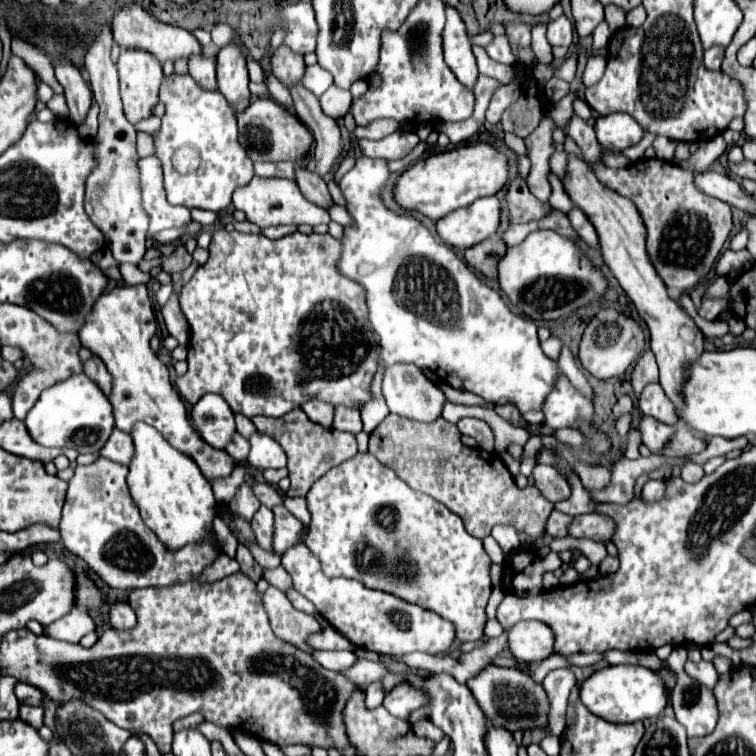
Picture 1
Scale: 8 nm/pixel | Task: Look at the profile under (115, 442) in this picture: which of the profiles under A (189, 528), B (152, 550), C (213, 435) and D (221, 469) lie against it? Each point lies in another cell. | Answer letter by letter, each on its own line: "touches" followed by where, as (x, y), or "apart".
A: touches (133, 447)
B: touches (113, 460)
C: apart
D: touches (123, 430)

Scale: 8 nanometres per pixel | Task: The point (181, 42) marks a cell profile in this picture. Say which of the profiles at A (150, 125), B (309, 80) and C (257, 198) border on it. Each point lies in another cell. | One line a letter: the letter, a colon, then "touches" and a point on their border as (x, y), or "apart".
A: apart
B: apart
C: apart

